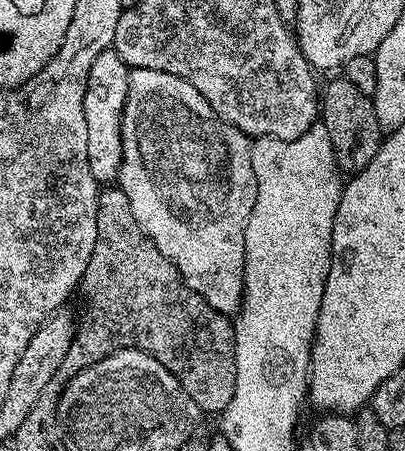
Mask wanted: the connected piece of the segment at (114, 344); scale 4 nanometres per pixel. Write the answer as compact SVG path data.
M106 188L99 193L96 228L98 229L96 232L96 248L92 248L92 256L88 260L88 268L84 272L80 283L81 293L86 293L86 311L80 314L80 321L77 323L74 339L68 348L68 356L64 356L64 360L58 369L59 375L76 375L84 368L95 366L101 358L107 358L109 354L115 354L118 350L142 350L145 354L153 356L160 364L164 364L168 368L168 372L177 374L178 383L184 388L184 392L188 392L188 396L197 404L199 411L206 413L207 410L208 413L217 415L219 412L226 410L228 408L228 400L232 400L232 392L236 392L234 322L227 315L215 312L195 290L190 290L183 284L181 276L178 275L178 270L162 255L160 248L156 248L156 244L152 244L152 240L143 232L140 224L136 224L136 216L132 216L132 204L128 204L128 196L120 188Z

